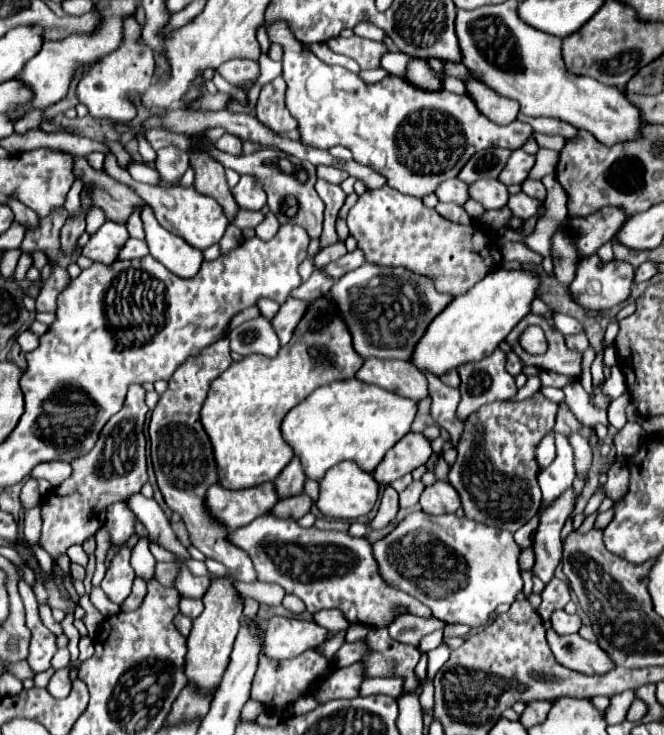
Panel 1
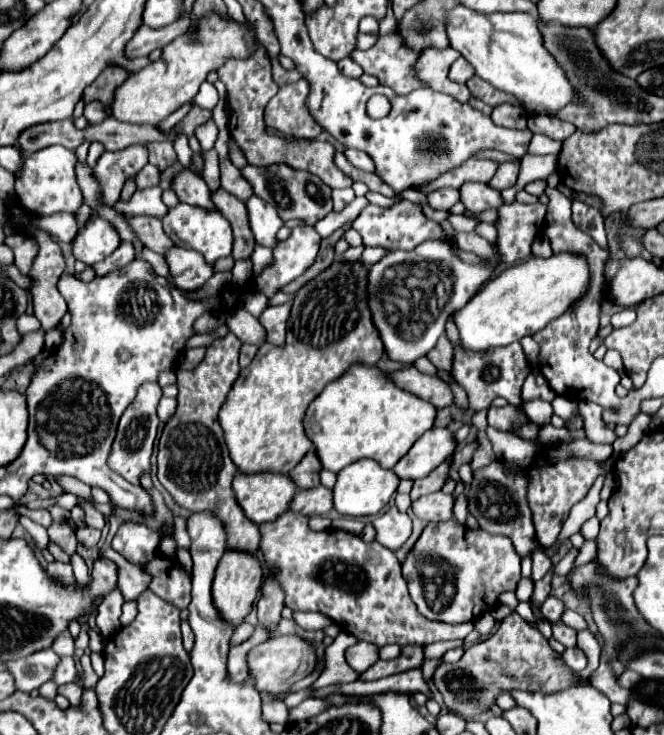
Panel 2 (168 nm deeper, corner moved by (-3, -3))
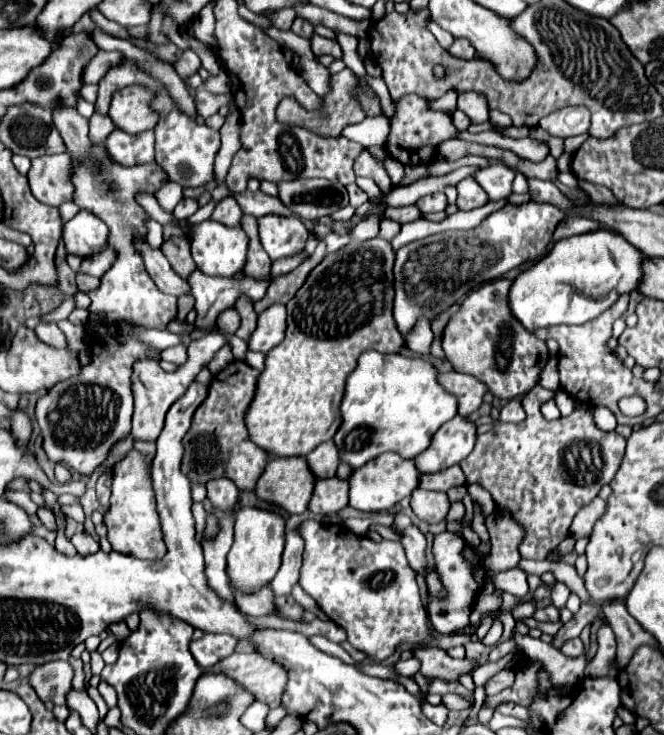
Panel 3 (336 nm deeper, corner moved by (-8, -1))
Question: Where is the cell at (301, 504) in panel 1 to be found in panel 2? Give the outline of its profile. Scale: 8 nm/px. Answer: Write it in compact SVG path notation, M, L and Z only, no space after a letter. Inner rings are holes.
M324 486L298 490L294 500L290 502L290 510L306 516L322 516L322 514L328 514L332 508L334 508L332 490Z

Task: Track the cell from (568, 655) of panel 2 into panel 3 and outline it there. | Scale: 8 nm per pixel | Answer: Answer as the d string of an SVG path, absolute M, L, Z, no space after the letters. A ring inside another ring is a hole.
M587 625L581 635L585 650L581 656L571 658L561 654L557 648L553 648L551 644L545 644L543 640L535 640L531 636L523 636L523 634L515 634L515 642L517 646L525 652L525 656L529 656L531 660L539 660L543 664L543 668L551 674L551 684L571 684L577 686L583 680L583 670L587 666L587 650L590 646L590 628Z

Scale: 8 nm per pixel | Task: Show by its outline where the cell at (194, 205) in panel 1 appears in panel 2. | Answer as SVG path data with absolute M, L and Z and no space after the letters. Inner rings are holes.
M178 204L168 210L168 214L162 218L162 224L164 224L164 232L172 238L176 246L200 252L210 266L214 266L218 258L232 254L232 228L230 228L230 222L220 212L204 214L204 210L196 206Z

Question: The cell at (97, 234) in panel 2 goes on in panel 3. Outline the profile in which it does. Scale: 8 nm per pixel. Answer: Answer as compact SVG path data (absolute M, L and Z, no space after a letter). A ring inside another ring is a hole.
M79 210L79 214L63 226L63 242L69 254L91 256L109 248L109 228L89 210Z

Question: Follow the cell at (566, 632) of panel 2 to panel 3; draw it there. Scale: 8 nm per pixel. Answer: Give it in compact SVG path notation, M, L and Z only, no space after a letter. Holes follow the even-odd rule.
M573 638L573 640L567 640L563 646L561 646L561 652L565 656L579 656L583 652L583 642L579 638Z

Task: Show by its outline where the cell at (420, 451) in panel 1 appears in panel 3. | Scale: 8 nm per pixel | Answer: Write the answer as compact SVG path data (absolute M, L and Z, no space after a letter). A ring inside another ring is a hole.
M455 416L435 432L429 448L415 458L417 470L425 474L455 466L471 454L473 446L475 446L475 424L461 416Z

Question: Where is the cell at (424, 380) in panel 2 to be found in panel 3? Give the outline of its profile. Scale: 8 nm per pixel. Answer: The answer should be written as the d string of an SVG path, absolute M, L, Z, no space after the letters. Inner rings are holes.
M445 372L445 374L439 374L439 380L445 392L457 396L459 416L469 416L471 412L475 412L481 406L481 396L487 392L487 386L483 382L467 374Z

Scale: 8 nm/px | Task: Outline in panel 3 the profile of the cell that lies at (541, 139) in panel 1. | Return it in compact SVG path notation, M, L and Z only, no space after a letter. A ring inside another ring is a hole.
M468 130L459 131L454 139L463 139L470 142L479 142L479 144L493 144L499 146L503 150L511 150L515 154L519 154L521 158L533 160L533 162L541 162L547 154L549 154L549 146L545 140L537 140L537 138L511 138L511 136L501 136L497 132L479 132L472 134Z

